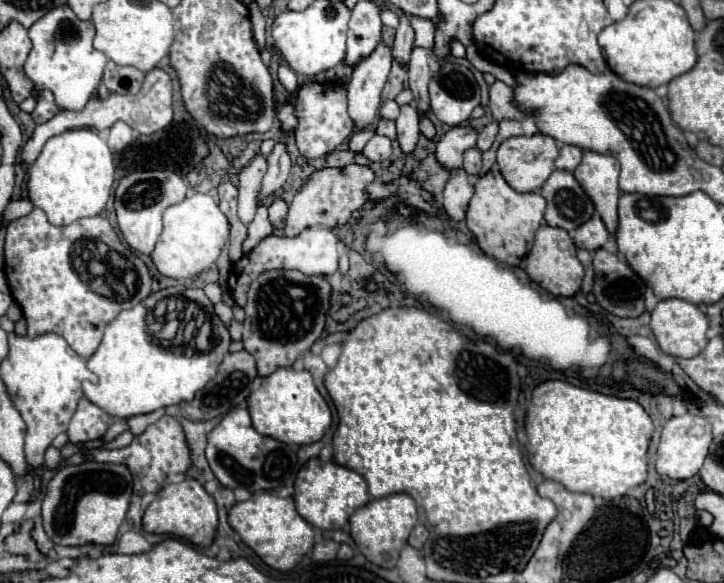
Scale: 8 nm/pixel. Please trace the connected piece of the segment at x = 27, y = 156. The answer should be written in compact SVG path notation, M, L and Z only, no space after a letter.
M152 69L152 71L146 73L146 81L144 81L142 89L136 95L112 93L110 97L104 97L104 99L90 99L82 111L68 111L68 109L60 111L48 123L42 123L42 125L38 125L34 129L34 135L28 139L28 143L22 149L22 163L26 167L30 167L36 161L36 157L40 155L44 143L50 137L60 135L60 133L64 133L68 129L76 129L76 127L92 127L92 129L104 131L108 127L112 127L116 121L126 121L132 129L136 129L142 135L152 135L152 133L164 129L164 127L168 127L170 121L172 121L172 115L174 115L170 81L172 79L164 69Z

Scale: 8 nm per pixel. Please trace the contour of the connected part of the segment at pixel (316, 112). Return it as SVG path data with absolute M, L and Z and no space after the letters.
M304 81L296 91L296 145L298 151L316 159L326 153L332 153L342 145L354 131L354 121L348 115L348 81Z

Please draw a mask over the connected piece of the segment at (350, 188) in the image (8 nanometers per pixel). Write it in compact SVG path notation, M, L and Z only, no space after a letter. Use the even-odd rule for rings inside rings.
M346 165L342 169L326 167L320 171L314 171L310 179L300 187L294 201L288 209L288 225L280 231L274 231L276 235L298 235L306 227L312 225L324 225L324 227L342 227L350 221L352 213L362 209L368 201L368 185L374 181L374 171L368 165Z

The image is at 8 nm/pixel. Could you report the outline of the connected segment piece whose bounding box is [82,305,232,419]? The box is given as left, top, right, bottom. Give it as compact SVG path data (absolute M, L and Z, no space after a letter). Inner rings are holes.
M144 305L122 311L106 325L100 347L86 359L86 367L98 375L98 385L82 387L84 395L100 409L120 419L192 401L196 391L216 375L232 341L230 335L214 335L214 339L216 343L208 353L174 353L174 349L164 349L160 343L152 341L148 333L148 309Z

